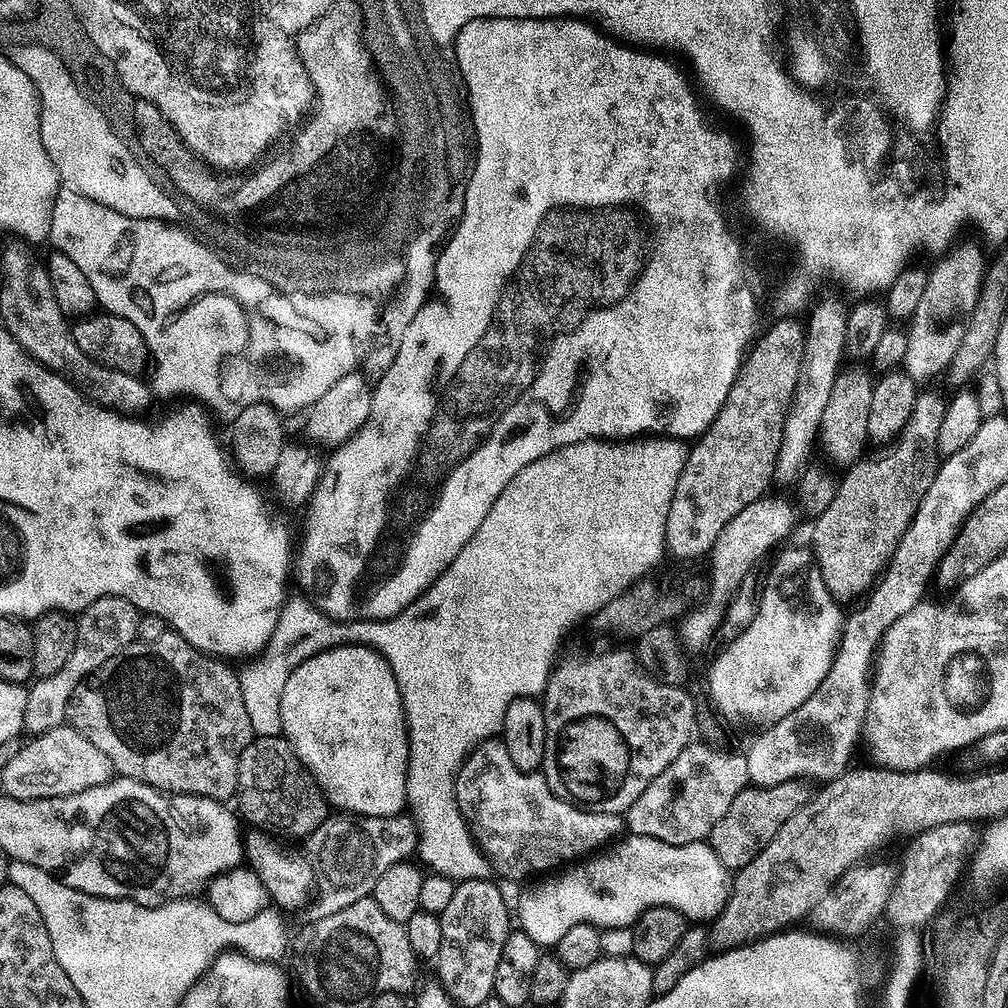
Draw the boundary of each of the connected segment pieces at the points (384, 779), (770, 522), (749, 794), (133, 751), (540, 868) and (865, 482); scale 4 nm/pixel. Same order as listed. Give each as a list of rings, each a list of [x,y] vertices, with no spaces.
[[[343,644],[335,650],[319,652],[312,659],[304,660],[286,678],[286,686],[282,686],[282,735],[294,750],[296,757],[310,770],[310,774],[318,782],[318,786],[324,791],[329,805],[341,812],[350,812],[354,816],[397,816],[406,808],[408,791],[408,724],[402,715],[400,691],[398,682],[392,677],[391,668],[387,667],[383,659],[378,658],[377,653],[371,650],[362,650],[359,644]]]
[[[765,494],[759,500],[750,502],[746,510],[742,510],[730,520],[726,530],[722,530],[722,534],[718,536],[718,542],[714,542],[710,553],[710,561],[712,560],[710,588],[713,593],[735,592],[742,578],[746,578],[746,574],[757,567],[755,564],[768,551],[771,553],[777,546],[783,545],[785,543],[783,540],[791,534],[792,527],[796,524],[796,512],[792,509],[790,501],[772,495]]]
[[[791,780],[790,782],[778,782],[778,786],[766,786],[758,788],[749,786],[743,788],[730,802],[730,810],[722,814],[722,818],[714,826],[710,837],[710,843],[714,854],[718,854],[720,861],[729,870],[739,870],[746,867],[754,858],[772,841],[774,834],[782,830],[782,822],[794,814],[794,810],[802,810],[806,802],[812,799],[814,788],[807,780]]]
[[[171,630],[164,632],[162,638],[158,638],[155,642],[150,642],[149,644],[133,642],[130,647],[119,652],[114,658],[110,658],[110,662],[103,664],[74,690],[74,694],[68,703],[67,723],[74,730],[81,732],[86,738],[90,738],[90,742],[94,742],[94,746],[98,746],[98,750],[102,750],[102,754],[106,754],[106,758],[110,758],[113,769],[120,776],[148,784],[165,794],[177,792],[178,795],[189,796],[189,798],[205,796],[211,800],[221,802],[231,801],[236,795],[236,787],[238,786],[240,755],[242,750],[246,750],[246,746],[254,737],[250,726],[250,718],[246,715],[246,702],[242,702],[240,676],[236,672],[235,674],[232,673],[230,669],[222,664],[225,663],[222,663],[219,659],[204,655],[197,648],[192,648],[190,642],[186,642],[186,638],[182,638]]]
[[[496,738],[477,744],[460,764],[456,772],[456,801],[462,818],[480,845],[480,851],[487,856],[499,875],[501,872],[506,879],[512,880],[508,882],[527,881],[541,874],[552,874],[581,858],[591,857],[605,846],[611,845],[626,828],[625,817],[619,812],[590,812],[555,796],[539,771],[518,770],[518,766],[514,766],[510,759],[510,754],[506,754],[504,743]]]
[[[921,391],[914,402],[914,410],[910,414],[910,420],[906,422],[904,429],[896,435],[896,439],[891,441],[887,446],[881,447],[884,448],[881,452],[876,452],[873,456],[871,454],[865,455],[863,458],[857,460],[856,463],[847,465],[845,472],[848,473],[844,477],[843,475],[839,477],[839,484],[837,486],[837,493],[834,494],[834,500],[826,510],[823,510],[823,512],[815,517],[814,522],[816,522],[816,525],[812,528],[812,544],[810,543],[810,551],[814,557],[814,568],[815,571],[819,572],[820,580],[826,586],[826,590],[836,601],[845,602],[844,600],[850,600],[854,596],[857,596],[857,598],[861,597],[873,587],[877,578],[888,567],[888,560],[894,554],[894,550],[898,546],[902,534],[908,529],[908,524],[914,518],[914,514],[918,510],[918,506],[922,502],[926,490],[930,490],[930,482],[934,482],[934,474],[940,469],[942,453],[938,450],[938,430],[942,427],[942,420],[947,410],[948,406],[945,397],[940,397],[936,392]]]

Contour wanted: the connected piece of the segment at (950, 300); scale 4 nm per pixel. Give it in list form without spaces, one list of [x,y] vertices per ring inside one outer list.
[[[976,244],[951,245],[939,257],[936,265],[928,268],[926,290],[918,302],[918,310],[907,321],[906,358],[903,371],[910,373],[918,382],[932,380],[939,372],[947,373],[952,359],[966,334],[967,323],[974,312],[975,303],[983,284],[986,269],[984,252]]]

